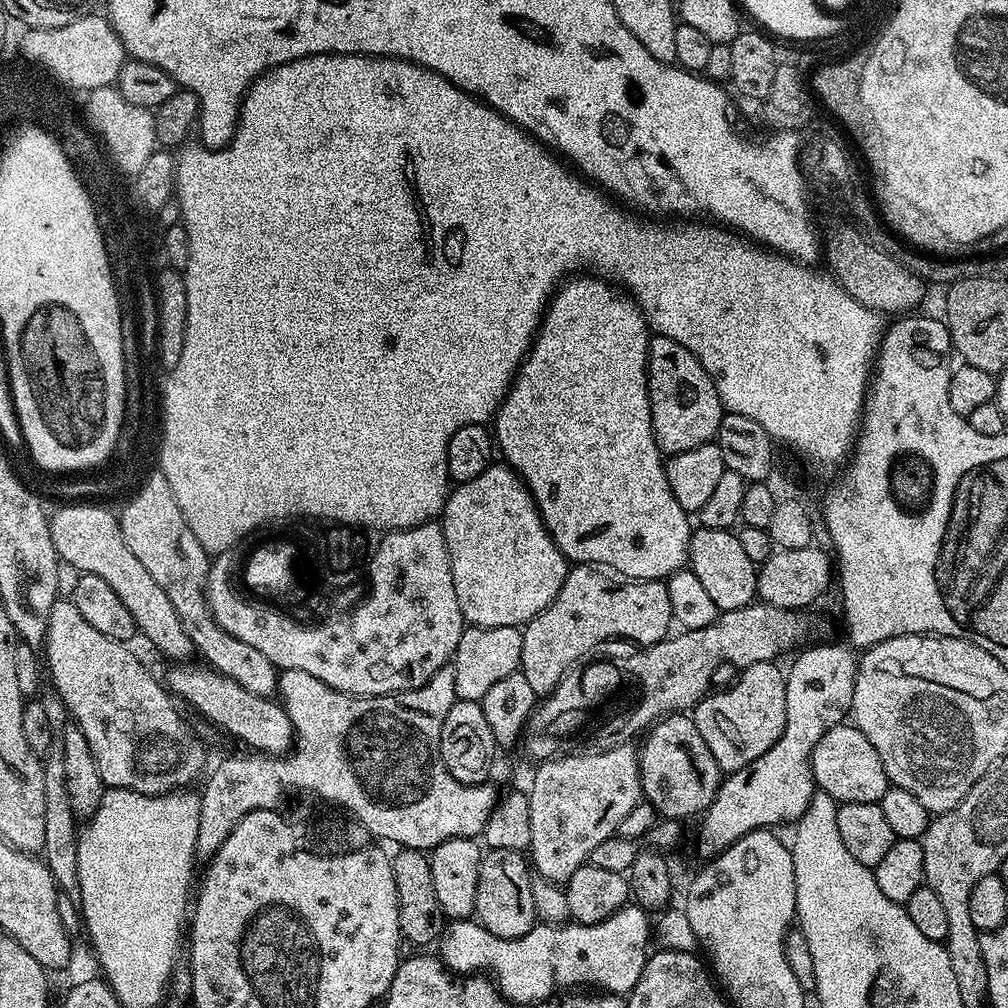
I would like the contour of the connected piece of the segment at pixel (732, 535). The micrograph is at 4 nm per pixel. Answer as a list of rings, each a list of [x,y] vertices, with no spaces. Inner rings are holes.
[[[697,527],[688,547],[688,564],[691,572],[698,574],[698,582],[702,582],[702,586],[710,593],[710,599],[720,612],[745,608],[757,599],[758,566],[750,562],[750,557],[742,551],[742,542],[735,531]]]

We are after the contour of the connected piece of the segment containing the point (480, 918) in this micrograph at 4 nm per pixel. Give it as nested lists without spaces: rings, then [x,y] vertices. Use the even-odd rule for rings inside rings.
[[[494,849],[481,855],[474,916],[482,927],[490,930],[490,934],[507,940],[522,938],[522,934],[538,923],[534,914],[534,897],[530,895],[533,875],[523,851]]]

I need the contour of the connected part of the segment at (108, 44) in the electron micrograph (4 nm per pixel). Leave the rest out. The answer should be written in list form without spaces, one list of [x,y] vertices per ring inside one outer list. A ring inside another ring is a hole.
[[[89,14],[57,28],[34,28],[25,31],[20,52],[32,64],[41,64],[56,80],[68,88],[106,88],[115,85],[124,66],[124,43],[103,15]]]

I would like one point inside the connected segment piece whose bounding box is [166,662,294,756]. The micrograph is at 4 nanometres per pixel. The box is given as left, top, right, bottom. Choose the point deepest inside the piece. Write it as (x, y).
(260, 721)

